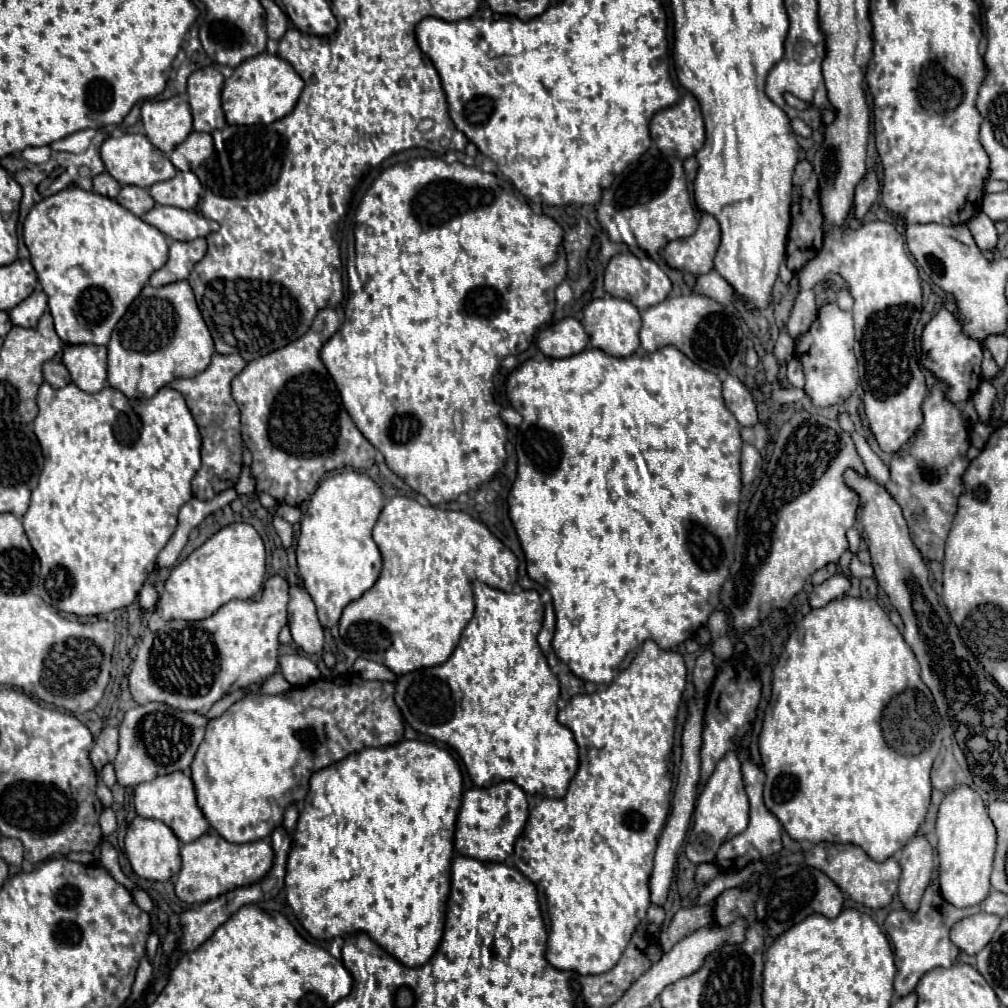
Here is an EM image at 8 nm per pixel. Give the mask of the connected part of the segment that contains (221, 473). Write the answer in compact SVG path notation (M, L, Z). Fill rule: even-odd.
M213 354L211 364L197 376L177 378L169 386L183 394L187 408L191 410L201 432L201 460L203 466L195 474L191 486L193 496L199 500L211 500L219 492L233 488L241 472L241 434L239 434L239 410L231 398L231 380L245 368L245 360L239 354Z

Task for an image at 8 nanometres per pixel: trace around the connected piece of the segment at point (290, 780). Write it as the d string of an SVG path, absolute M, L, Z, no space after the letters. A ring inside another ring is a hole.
M355 674L349 676L337 676L337 678L329 678L329 680L317 680L311 682L309 686L303 688L291 688L283 694L275 694L275 696L263 696L263 694L247 694L243 700L235 702L223 716L209 720L207 730L205 730L205 738L199 744L199 750L191 762L191 780L195 786L195 794L197 794L197 806L201 808L203 816L207 818L207 822L211 824L211 828L217 830L219 836L223 836L227 842L235 842L235 844L245 844L245 842L255 842L261 838L267 838L281 822L283 822L283 812L287 808L289 802L295 800L295 786L299 784L299 800L305 798L307 788L309 788L309 778L315 770L321 770L325 766L331 766L339 760L343 760L345 756L349 756L351 752L359 752L367 746L391 746L403 740L403 716L393 700L393 692L395 692L395 684L393 682L381 682L381 680L363 680Z

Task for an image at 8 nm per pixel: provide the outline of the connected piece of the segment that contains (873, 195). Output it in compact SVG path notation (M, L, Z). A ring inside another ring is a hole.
M869 170L855 188L855 216L857 218L861 218L871 208L871 204L877 200L877 194L879 194L877 172Z

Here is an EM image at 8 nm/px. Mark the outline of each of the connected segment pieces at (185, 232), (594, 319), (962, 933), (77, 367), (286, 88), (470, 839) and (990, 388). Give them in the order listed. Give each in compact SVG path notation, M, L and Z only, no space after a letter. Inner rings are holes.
M157 204L143 216L143 220L157 230L161 230L171 240L195 240L199 236L207 236L219 230L219 224L207 220L203 214L195 210L183 210L175 206Z
M605 294L603 298L587 304L581 324L585 332L589 334L591 346L607 352L609 356L631 356L639 348L641 316L639 316L639 310L629 300L619 300L619 298Z
M987 912L967 916L951 928L951 942L967 954L977 954L983 946L991 942L999 922L1001 922L999 916Z
M71 344L63 348L63 364L71 380L83 392L99 392L107 380L107 348L95 344Z
M267 52L253 56L251 60L245 60L239 64L233 74L225 80L223 86L221 101L222 108L225 110L227 124L271 124L291 108L295 108L295 102L303 90L303 80L301 76L287 64L287 60L279 56L271 56Z
M499 782L489 788L473 788L463 794L455 828L455 850L475 860L503 862L527 822L527 796L515 782Z
M981 382L975 396L973 396L973 402L975 402L975 408L977 408L977 414L981 420L985 420L991 412L991 406L993 406L993 400L995 400L995 386L991 382Z

